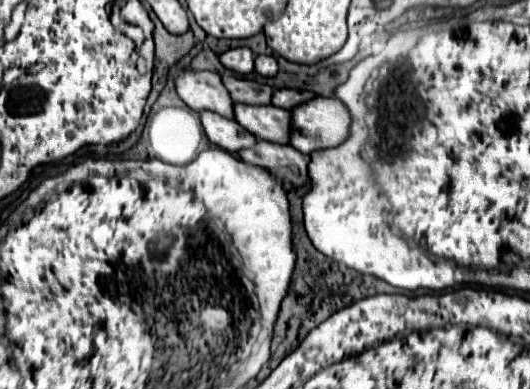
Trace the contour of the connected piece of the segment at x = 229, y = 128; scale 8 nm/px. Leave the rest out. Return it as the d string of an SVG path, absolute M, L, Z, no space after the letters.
M201 112L201 124L203 130L207 134L207 138L211 140L211 144L235 154L241 148L249 148L253 146L253 142L257 142L257 138L253 138L253 134L249 134L247 130L241 130L241 126L237 126L237 122L223 118L215 112Z

